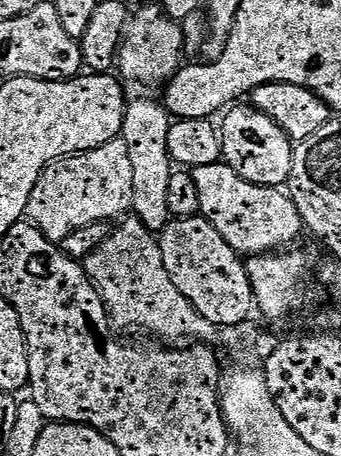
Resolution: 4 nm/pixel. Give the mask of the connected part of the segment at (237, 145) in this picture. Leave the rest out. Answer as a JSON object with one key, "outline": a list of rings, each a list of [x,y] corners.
{"outline":[[[250,103],[232,104],[222,117],[222,160],[231,171],[254,185],[286,186],[291,179],[293,142],[285,135],[285,131],[281,131],[281,127],[277,127],[269,115],[257,111]]]}

